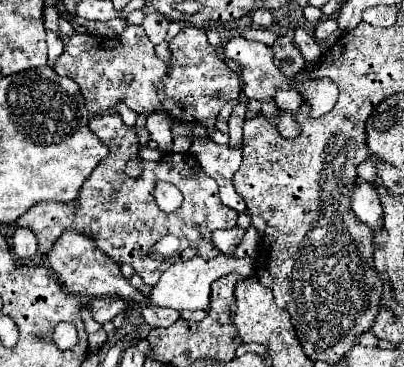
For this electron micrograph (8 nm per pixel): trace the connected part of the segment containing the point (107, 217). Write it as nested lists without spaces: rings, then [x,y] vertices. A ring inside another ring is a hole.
[[[120,114],[92,118],[90,130],[110,148],[110,154],[84,182],[78,202],[40,202],[16,222],[20,228],[28,228],[36,234],[38,256],[46,256],[64,230],[74,230],[90,236],[116,264],[130,264],[148,286],[156,286],[158,278],[174,262],[182,262],[192,256],[202,256],[206,260],[218,256],[210,236],[218,228],[236,226],[238,214],[222,206],[218,184],[214,178],[206,176],[190,152],[168,152],[158,162],[146,162],[146,166],[142,166],[142,176],[134,180],[124,174],[124,168],[130,158],[138,156],[136,130],[126,126]],[[158,180],[166,180],[182,192],[184,202],[178,210],[168,214],[158,208],[154,200],[154,182]]]

